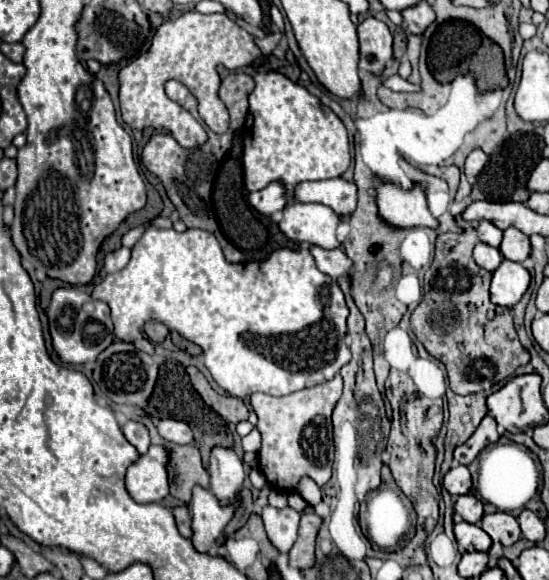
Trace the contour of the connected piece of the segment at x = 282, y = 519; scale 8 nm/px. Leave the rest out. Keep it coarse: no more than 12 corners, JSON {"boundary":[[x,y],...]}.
{"boundary":[[292,507],[262,511],[270,543],[288,553],[298,535],[300,513]]}

